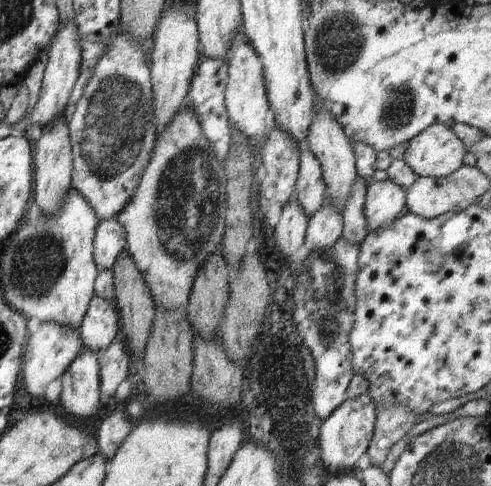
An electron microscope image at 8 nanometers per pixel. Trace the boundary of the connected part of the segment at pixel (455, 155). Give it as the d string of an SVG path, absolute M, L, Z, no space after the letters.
M436 123L408 141L403 159L419 177L453 177L464 166L466 153L451 127Z

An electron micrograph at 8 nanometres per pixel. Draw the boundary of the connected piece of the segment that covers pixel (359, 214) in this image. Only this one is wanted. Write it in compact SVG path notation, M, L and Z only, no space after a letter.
M357 176L348 202L342 212L343 237L354 245L360 245L369 233L364 214L367 186L366 181L362 177Z

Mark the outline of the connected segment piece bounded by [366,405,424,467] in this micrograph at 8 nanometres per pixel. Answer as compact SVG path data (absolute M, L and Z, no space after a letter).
M389 406L381 410L375 418L373 437L371 438L366 454L368 454L372 467L381 465L390 447L398 440L402 440L412 427L419 422L422 416L414 415L405 407Z

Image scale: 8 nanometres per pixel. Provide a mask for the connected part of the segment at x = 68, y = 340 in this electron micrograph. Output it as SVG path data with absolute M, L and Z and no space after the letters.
M42 323L41 327L28 336L23 351L20 381L26 386L26 392L34 398L45 396L46 386L60 378L72 361L84 350L79 329L70 329L56 323Z

